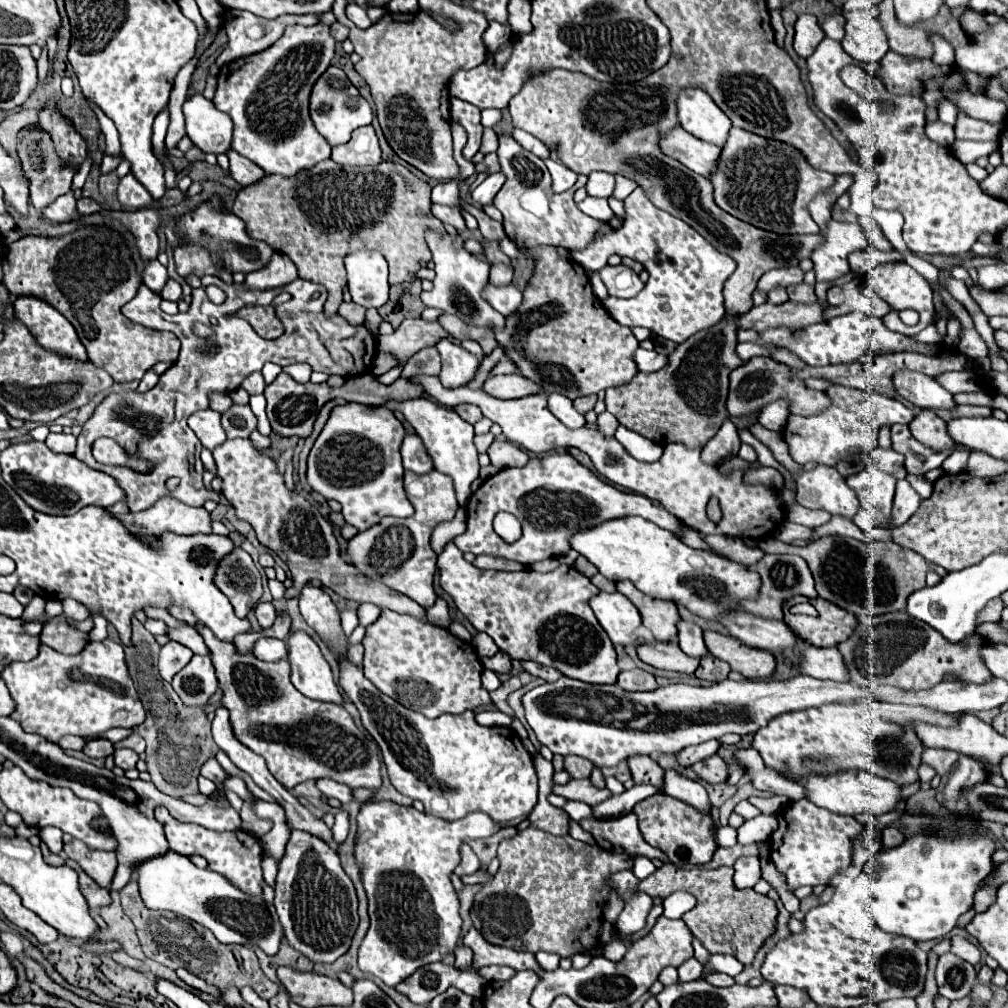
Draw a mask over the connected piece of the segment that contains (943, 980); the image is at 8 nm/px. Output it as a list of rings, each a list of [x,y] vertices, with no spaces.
[[[945,952],[943,956],[939,956],[939,964],[935,972],[939,994],[949,1000],[969,996],[975,982],[975,974],[977,972],[969,962],[963,962],[953,952]]]

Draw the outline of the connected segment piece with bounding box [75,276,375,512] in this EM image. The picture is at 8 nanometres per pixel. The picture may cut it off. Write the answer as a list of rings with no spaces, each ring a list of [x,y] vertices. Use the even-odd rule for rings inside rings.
[[[203,276],[201,278],[201,286],[193,290],[193,302],[189,312],[185,314],[175,314],[169,316],[165,314],[159,304],[161,304],[161,296],[151,292],[145,284],[139,286],[135,298],[131,302],[127,302],[121,312],[125,318],[147,326],[147,328],[155,328],[155,330],[169,330],[173,332],[179,340],[181,340],[181,352],[177,362],[167,368],[161,376],[159,382],[145,394],[139,392],[119,392],[119,394],[109,394],[95,410],[95,414],[83,424],[81,434],[77,436],[77,450],[75,456],[85,462],[87,466],[107,472],[109,476],[117,478],[119,486],[127,492],[127,506],[131,512],[141,512],[147,510],[149,506],[153,506],[157,502],[157,498],[163,496],[173,496],[177,500],[181,500],[183,504],[189,506],[203,506],[205,500],[215,500],[219,502],[219,494],[205,490],[203,486],[203,464],[199,460],[199,438],[193,434],[193,430],[187,426],[187,418],[199,410],[209,408],[209,394],[211,392],[221,392],[221,394],[229,394],[233,390],[237,390],[241,386],[241,382],[255,370],[261,370],[265,362],[273,362],[279,366],[289,366],[295,362],[307,362],[313,370],[325,372],[325,374],[341,374],[341,376],[355,376],[355,374],[363,374],[371,368],[371,360],[375,356],[375,338],[371,338],[367,332],[363,332],[363,328],[355,328],[353,334],[345,334],[345,338],[359,334],[361,330],[361,350],[359,354],[355,354],[355,362],[341,366],[337,362],[333,362],[333,358],[329,356],[327,348],[323,346],[323,342],[319,340],[317,330],[311,324],[309,316],[319,318],[317,314],[321,314],[321,304],[325,302],[325,288],[319,288],[311,282],[305,280],[295,280],[289,286],[281,286],[281,288],[273,288],[273,290],[265,290],[265,292],[257,292],[257,290],[249,290],[243,284],[225,284],[221,278],[217,276]],[[207,284],[217,284],[225,294],[227,300],[223,304],[213,304],[207,294],[205,294],[205,286]],[[287,294],[287,300],[279,302],[279,296]],[[317,294],[317,304],[313,304],[313,310],[307,310],[307,304],[313,296]],[[249,304],[259,304],[259,306],[273,306],[277,318],[281,320],[285,332],[275,338],[275,340],[267,340],[261,338],[247,320],[243,318],[225,318],[229,312],[235,312],[243,306]],[[195,322],[203,322],[205,326],[209,326],[213,330],[213,334],[209,338],[201,338],[193,332]],[[107,436],[113,438],[129,456],[135,456],[139,460],[147,460],[153,468],[149,472],[137,472],[133,468],[127,466],[105,466],[95,462],[93,454],[91,454],[91,446],[97,438]],[[169,476],[177,476],[181,482],[179,486],[169,492],[165,488],[165,480]]]

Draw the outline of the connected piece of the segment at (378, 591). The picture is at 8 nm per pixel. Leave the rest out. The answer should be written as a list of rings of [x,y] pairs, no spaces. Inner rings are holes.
[[[227,440],[213,450],[213,458],[217,464],[217,476],[223,478],[221,492],[235,508],[237,518],[247,520],[255,528],[259,542],[271,548],[289,566],[293,576],[293,586],[287,590],[289,598],[299,596],[305,582],[317,578],[323,586],[331,588],[343,598],[355,602],[371,602],[381,610],[389,608],[427,622],[425,608],[421,608],[415,600],[387,588],[385,584],[369,582],[355,566],[343,562],[343,558],[339,556],[339,544],[333,536],[331,522],[321,516],[321,512],[303,496],[285,488],[283,476],[277,472],[275,462],[255,450],[251,440]]]

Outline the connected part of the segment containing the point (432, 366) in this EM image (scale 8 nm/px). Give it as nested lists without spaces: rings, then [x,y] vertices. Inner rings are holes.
[[[435,346],[423,348],[417,354],[413,354],[405,362],[405,368],[403,368],[405,378],[413,378],[421,374],[439,374],[439,372],[441,372],[441,360],[439,360],[439,352]]]

